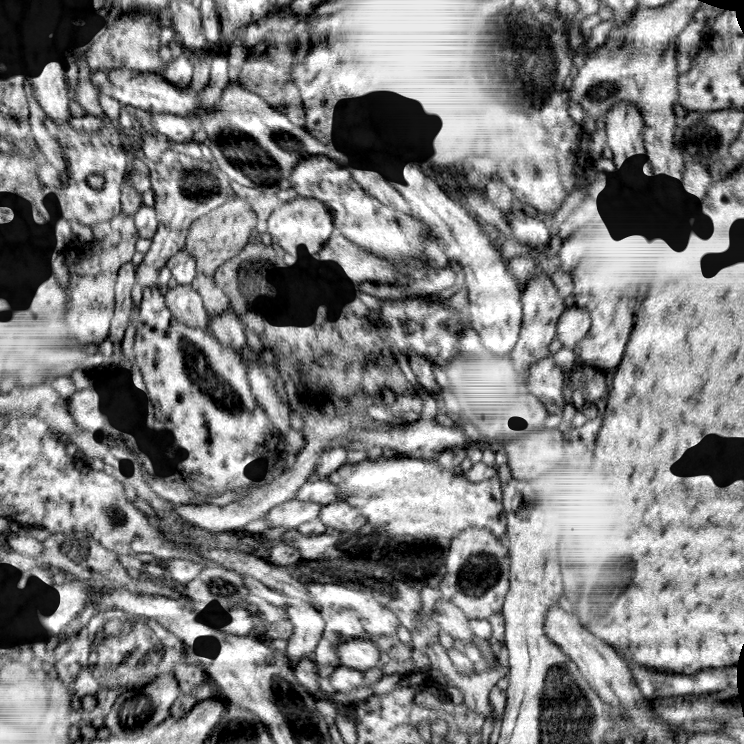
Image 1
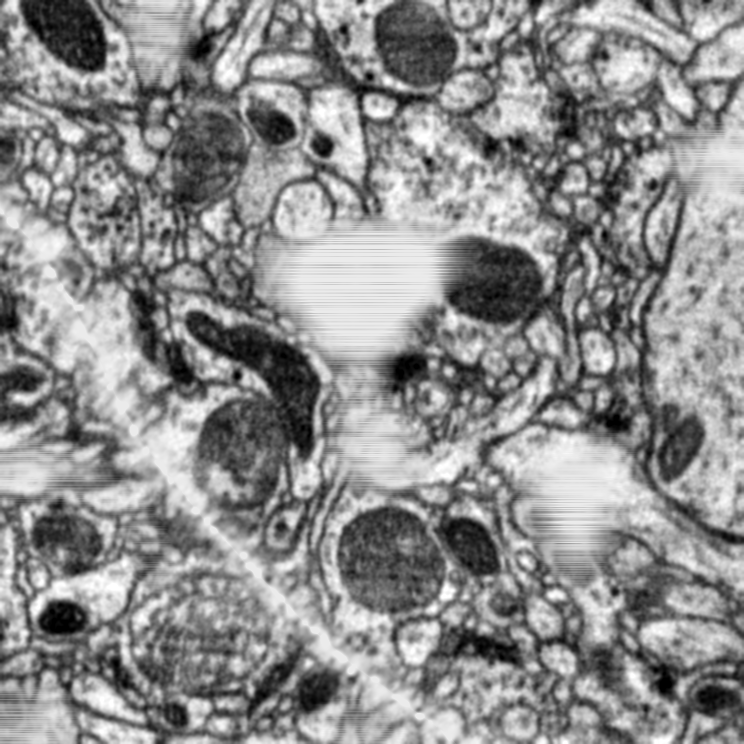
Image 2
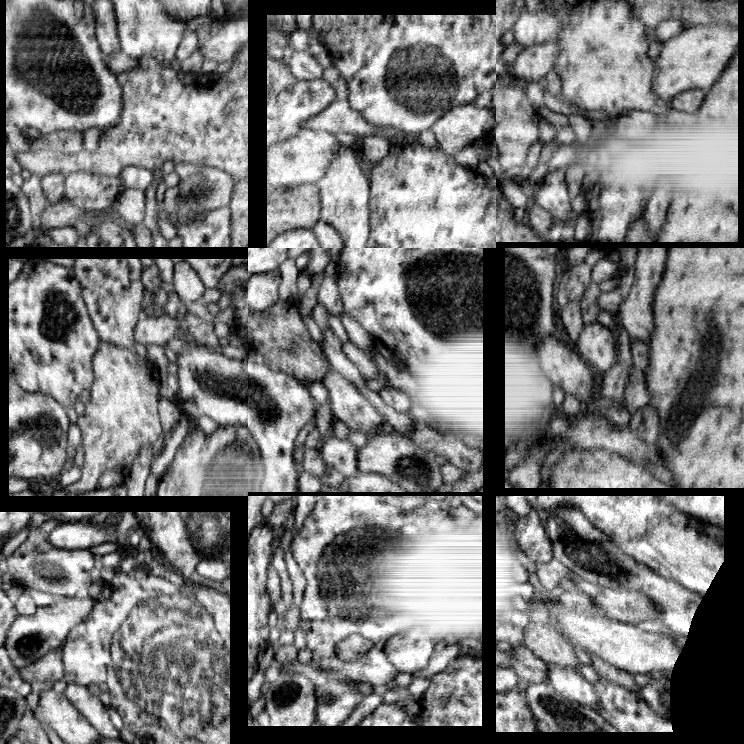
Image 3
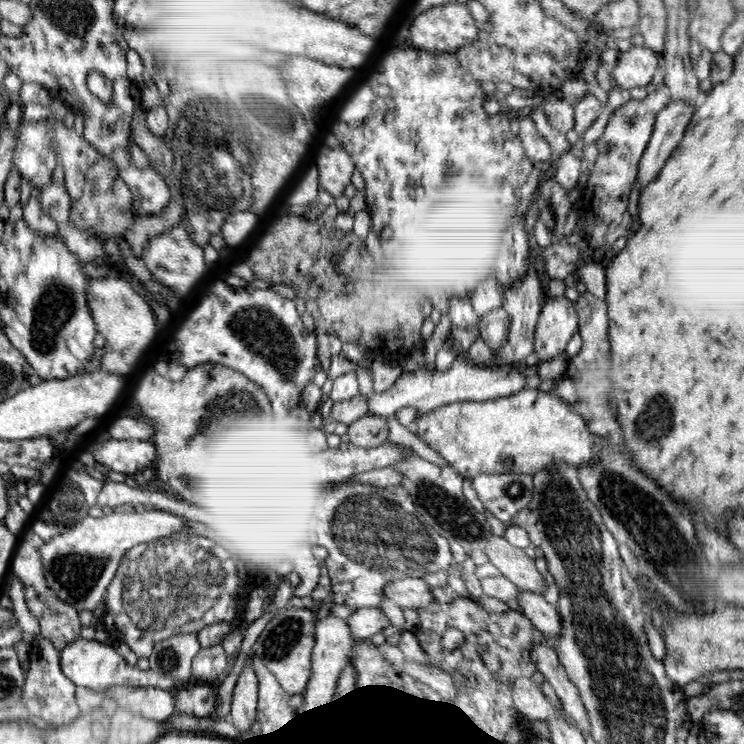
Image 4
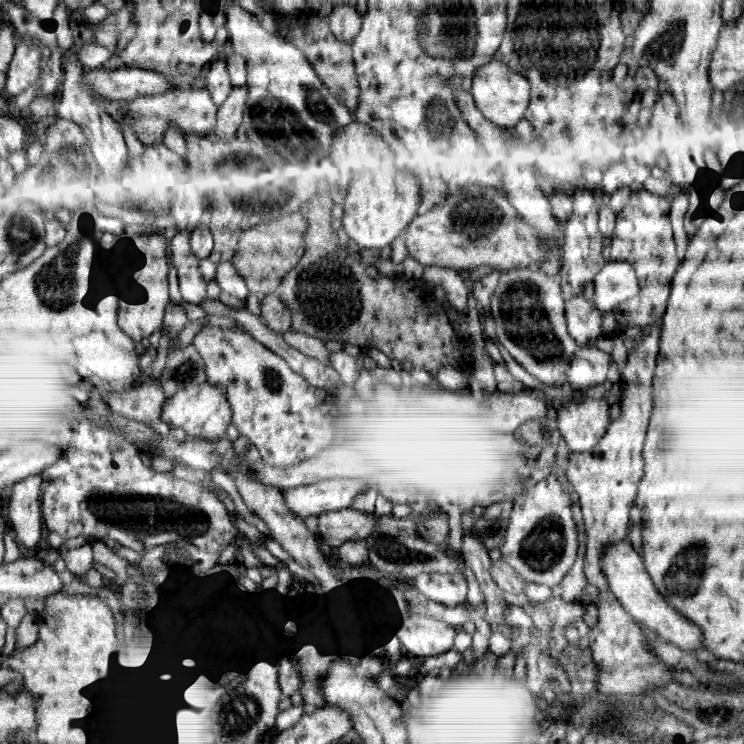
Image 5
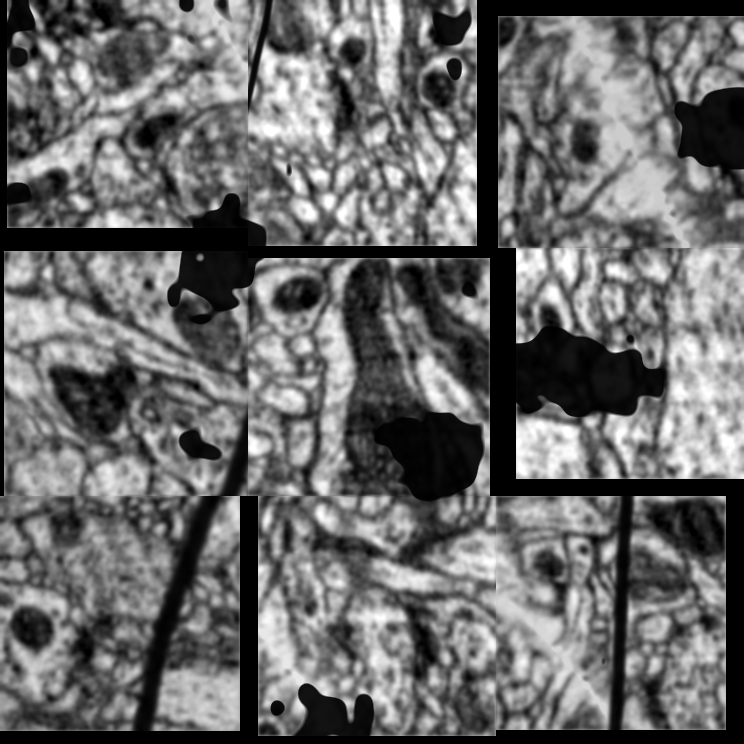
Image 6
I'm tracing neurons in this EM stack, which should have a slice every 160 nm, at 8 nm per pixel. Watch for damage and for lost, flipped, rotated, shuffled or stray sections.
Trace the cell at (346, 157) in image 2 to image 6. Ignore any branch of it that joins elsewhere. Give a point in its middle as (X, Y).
(90, 388)

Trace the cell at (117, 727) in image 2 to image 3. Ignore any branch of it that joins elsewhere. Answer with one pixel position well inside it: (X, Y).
(54, 710)

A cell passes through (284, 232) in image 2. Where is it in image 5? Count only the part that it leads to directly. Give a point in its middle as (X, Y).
(377, 211)

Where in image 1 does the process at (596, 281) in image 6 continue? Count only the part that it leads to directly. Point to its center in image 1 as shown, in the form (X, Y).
(542, 310)

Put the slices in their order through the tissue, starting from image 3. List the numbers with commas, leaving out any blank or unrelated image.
3, 2, 4, 6, 1, 5

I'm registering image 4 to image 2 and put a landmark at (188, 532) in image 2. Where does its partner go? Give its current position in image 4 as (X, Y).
(161, 487)

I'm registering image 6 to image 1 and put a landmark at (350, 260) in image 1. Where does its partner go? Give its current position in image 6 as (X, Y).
(185, 495)

